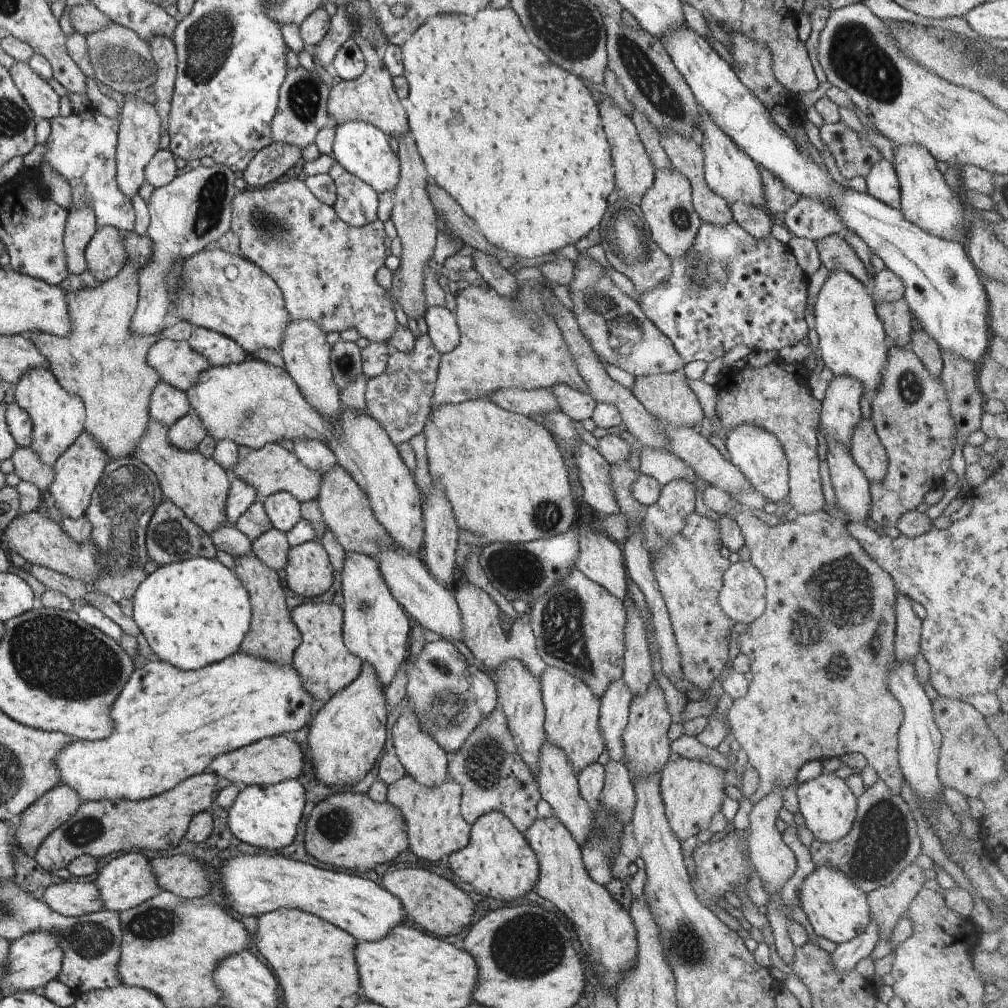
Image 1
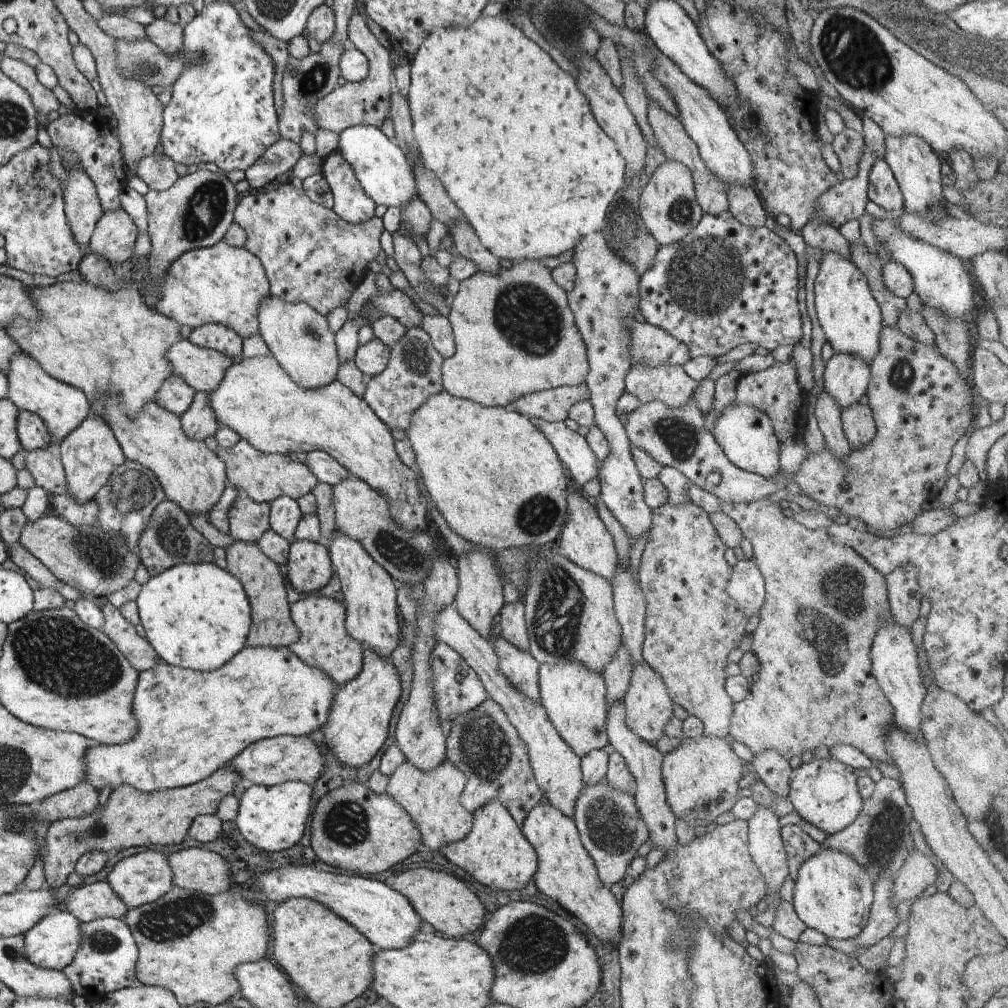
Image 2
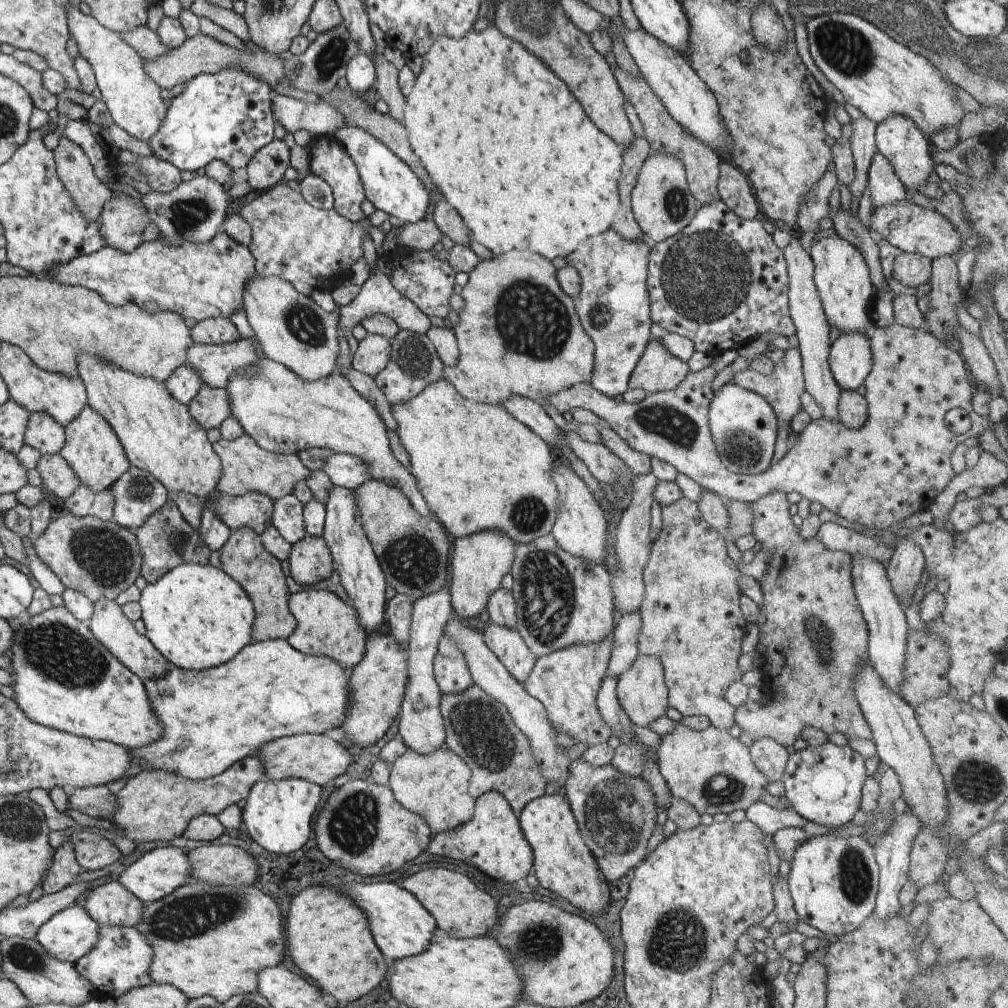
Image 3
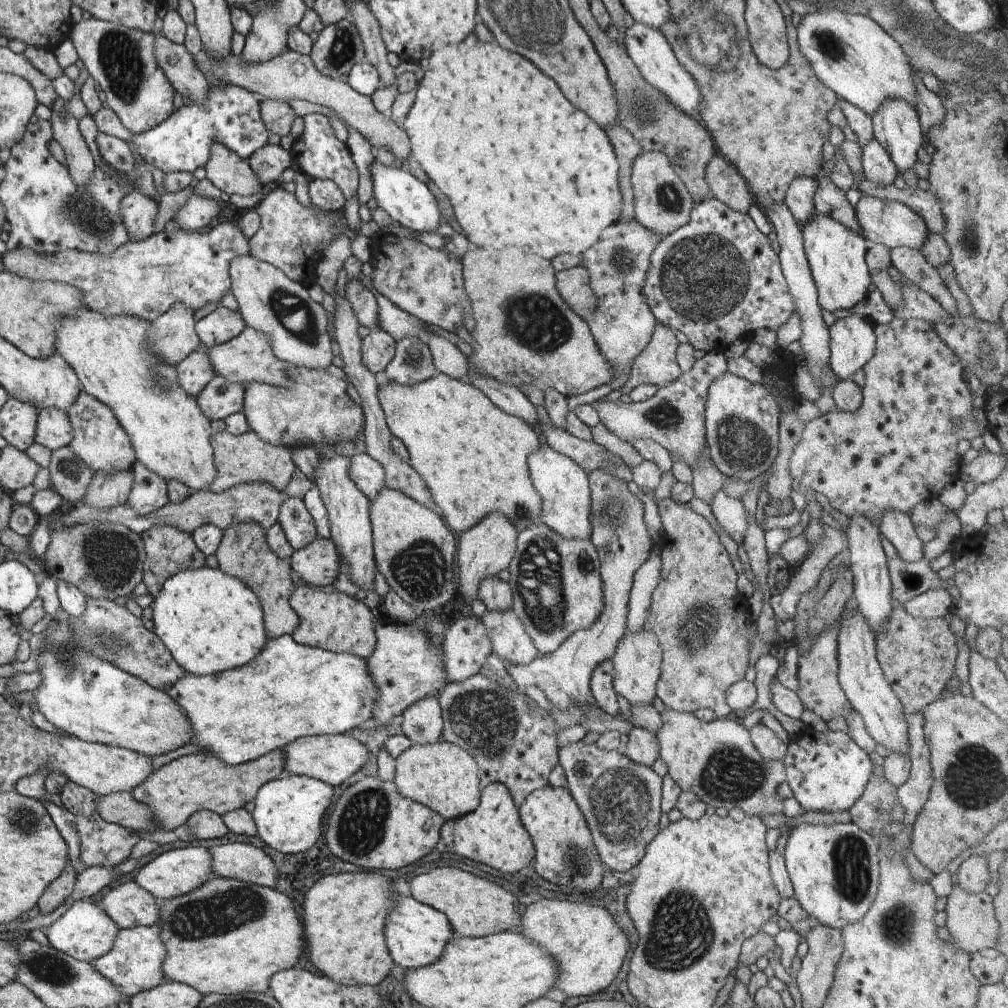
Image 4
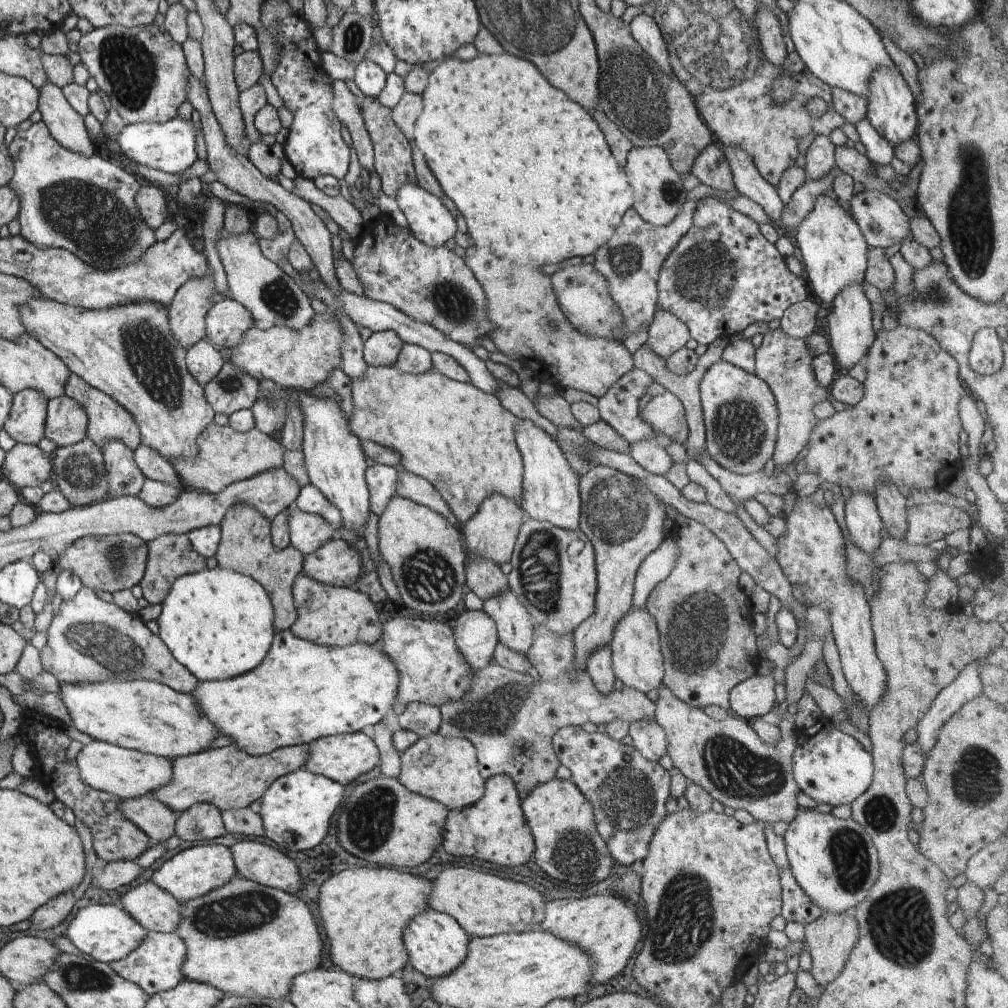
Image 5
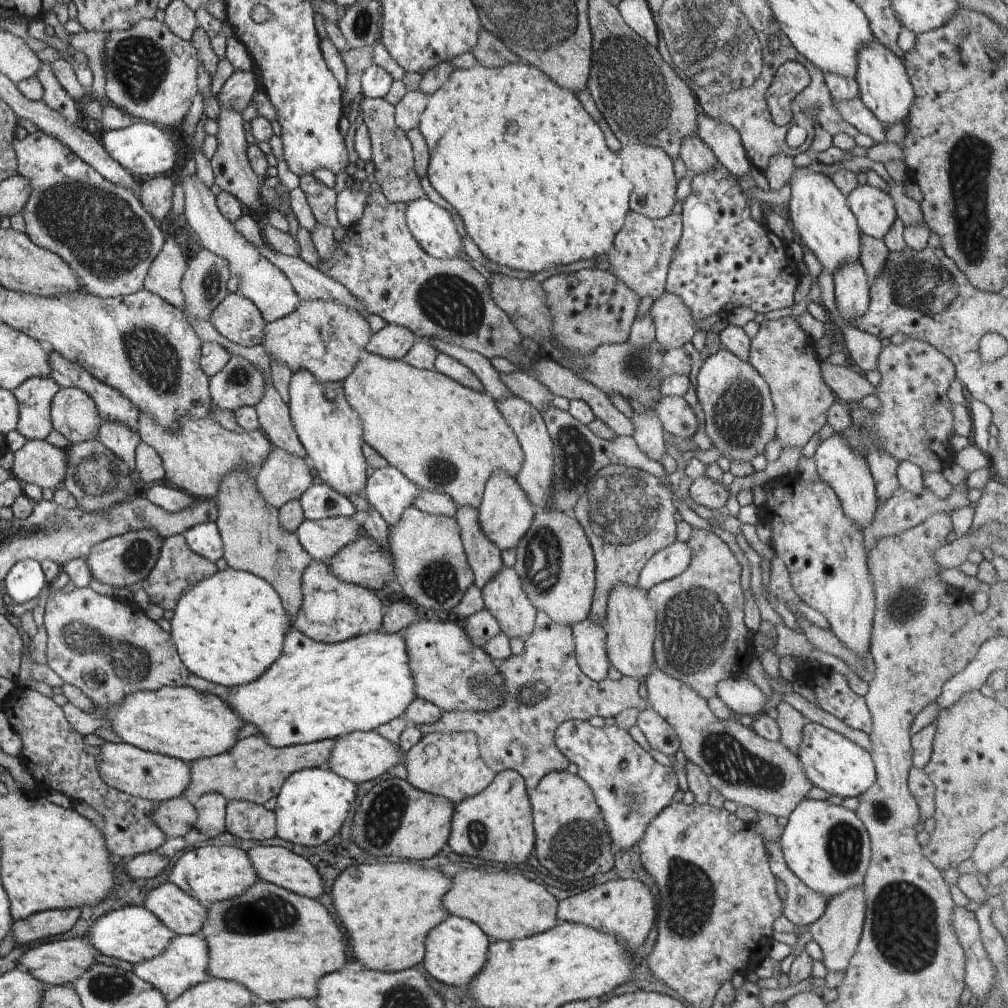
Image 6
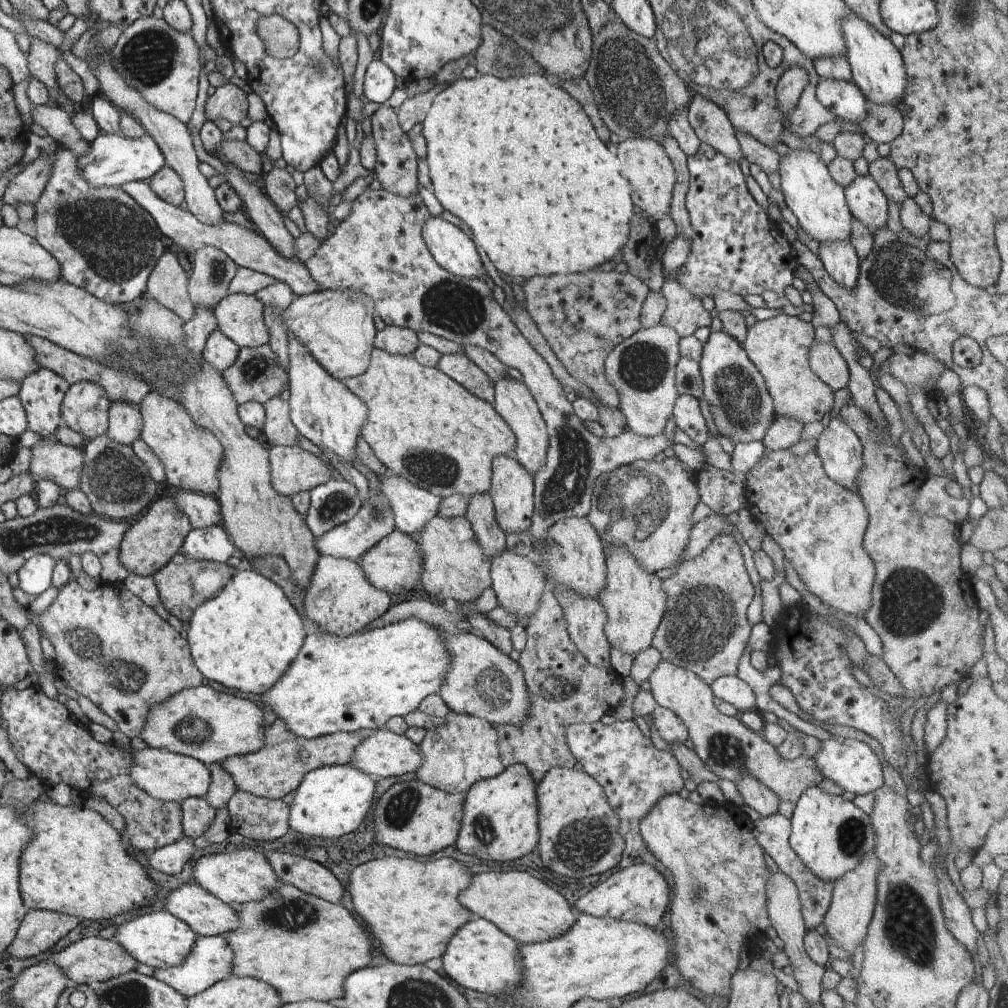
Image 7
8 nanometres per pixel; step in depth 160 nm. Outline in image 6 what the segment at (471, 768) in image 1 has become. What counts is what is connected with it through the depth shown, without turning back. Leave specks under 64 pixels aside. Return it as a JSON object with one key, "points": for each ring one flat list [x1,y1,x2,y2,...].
{"points":[[542,609,537,611,535,626,525,638,523,652,510,655,499,669,509,686,509,694,500,708,488,712,443,711,436,722,417,727,424,735,475,732,486,766,495,773,516,770,524,777,528,791,535,789,546,774,566,771,570,761,555,743,556,729,564,721,586,721,598,714,610,717,629,708,643,711,648,706,648,701,638,693,639,678,623,676,612,680,606,677,600,682,588,678,577,663,572,626,553,621]]}

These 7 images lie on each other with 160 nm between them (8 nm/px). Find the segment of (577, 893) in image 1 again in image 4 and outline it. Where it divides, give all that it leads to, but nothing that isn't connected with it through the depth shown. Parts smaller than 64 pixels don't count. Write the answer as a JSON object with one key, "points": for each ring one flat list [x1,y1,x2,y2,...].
{"points":[[548,784,533,790,518,809,522,824,535,846,534,868,544,880,565,884,580,894,600,888,606,867,597,851,586,817,567,787]]}

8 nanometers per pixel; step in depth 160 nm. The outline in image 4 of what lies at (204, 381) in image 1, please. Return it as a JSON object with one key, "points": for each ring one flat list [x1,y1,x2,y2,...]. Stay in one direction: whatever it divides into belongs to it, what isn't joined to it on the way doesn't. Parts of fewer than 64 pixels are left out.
{"points":[[330,363,323,369,289,366,291,378,288,387,277,387,268,383,246,385,243,413,248,418,250,430,263,441,288,448,300,445,322,446,324,443,338,444,341,440,356,440,365,414,348,395,346,373]]}

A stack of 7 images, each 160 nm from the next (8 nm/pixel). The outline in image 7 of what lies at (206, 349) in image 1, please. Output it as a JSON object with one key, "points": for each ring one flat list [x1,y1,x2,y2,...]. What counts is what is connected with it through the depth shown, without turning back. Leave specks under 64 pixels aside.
{"points":[[242,293,229,294,215,305,215,315,220,329,239,347,259,347,269,342,269,328,266,326,263,312,265,306,256,295]]}

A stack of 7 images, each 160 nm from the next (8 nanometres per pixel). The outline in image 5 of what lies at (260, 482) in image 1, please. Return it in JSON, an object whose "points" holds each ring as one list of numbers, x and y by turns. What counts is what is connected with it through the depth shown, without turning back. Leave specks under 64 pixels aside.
{"points":[[214,421,198,438,199,453,193,459,172,459,184,489,219,493,232,483,249,479,271,468,282,467,284,448,276,436,270,436,254,428,241,433,230,425,220,426]]}

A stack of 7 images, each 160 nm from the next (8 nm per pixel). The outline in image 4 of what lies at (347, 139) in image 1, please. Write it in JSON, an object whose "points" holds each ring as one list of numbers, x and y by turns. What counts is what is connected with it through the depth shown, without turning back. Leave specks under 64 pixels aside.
{"points":[[377,159,371,164,373,180,373,197,377,206,385,210,394,222,407,228,421,232,433,232,440,225,441,210,437,205,436,197,427,184,421,182,418,177,412,176,410,171,404,168,394,168,380,164]]}

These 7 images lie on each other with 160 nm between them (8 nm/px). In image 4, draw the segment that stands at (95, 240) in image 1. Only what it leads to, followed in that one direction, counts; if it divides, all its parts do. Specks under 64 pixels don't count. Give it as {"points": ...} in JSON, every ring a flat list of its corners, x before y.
{"points":[[134,190,121,203,123,222,132,241,143,241,154,234,158,204,156,198]]}

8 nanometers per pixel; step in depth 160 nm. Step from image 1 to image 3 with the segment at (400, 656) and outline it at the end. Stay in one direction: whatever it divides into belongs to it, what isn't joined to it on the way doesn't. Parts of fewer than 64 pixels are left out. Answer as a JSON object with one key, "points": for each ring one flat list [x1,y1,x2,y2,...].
{"points":[[332,485,329,488,325,505,325,527,323,537,331,550,333,566,338,570,341,584,345,588,350,602,359,614,359,621,366,632,377,631,380,624,386,620,387,580,381,569,378,557,372,543,366,534,361,521,359,506,356,504,356,495,352,489]]}

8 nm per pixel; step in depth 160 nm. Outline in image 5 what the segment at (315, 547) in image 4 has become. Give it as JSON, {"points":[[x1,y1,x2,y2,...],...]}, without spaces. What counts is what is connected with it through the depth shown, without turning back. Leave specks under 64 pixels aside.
{"points":[[332,539,316,552,305,555,303,574,319,583,339,587,355,587,364,567,357,549,343,539]]}

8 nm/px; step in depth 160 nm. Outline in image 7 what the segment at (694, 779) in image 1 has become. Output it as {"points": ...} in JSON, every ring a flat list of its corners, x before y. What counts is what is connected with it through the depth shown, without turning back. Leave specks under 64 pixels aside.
{"points":[[662,660,650,675,649,683,650,692,657,704,673,710,673,713,685,722,689,738,694,743,695,753,719,778,726,778,735,783,742,775,750,773,775,792,780,801,792,803,795,803,809,786,818,785,824,780,816,760,804,756,783,759,776,747,772,746,761,732,749,729,739,715,729,717,718,710,714,704,715,694,711,686,694,671]]}

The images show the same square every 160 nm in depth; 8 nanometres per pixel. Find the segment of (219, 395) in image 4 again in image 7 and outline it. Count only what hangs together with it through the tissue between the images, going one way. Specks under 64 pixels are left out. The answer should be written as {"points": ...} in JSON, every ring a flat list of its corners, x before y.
{"points":[[268,343,259,347,241,347,236,362,223,372,223,377,227,380,240,406,248,401,264,404,272,397,280,396,289,386,287,370,281,367,278,355]]}

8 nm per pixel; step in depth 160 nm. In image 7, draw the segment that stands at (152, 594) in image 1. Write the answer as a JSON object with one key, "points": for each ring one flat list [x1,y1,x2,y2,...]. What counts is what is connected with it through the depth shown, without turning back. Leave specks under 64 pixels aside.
{"points":[[256,570,238,571,219,596,200,605,188,622,191,625,188,642,192,656,202,674,208,680,216,680,219,685,244,694,267,693,292,664,306,636,302,616,290,602,282,587]]}

